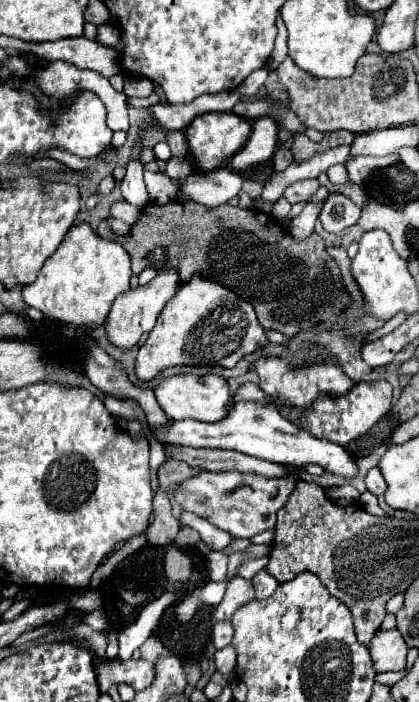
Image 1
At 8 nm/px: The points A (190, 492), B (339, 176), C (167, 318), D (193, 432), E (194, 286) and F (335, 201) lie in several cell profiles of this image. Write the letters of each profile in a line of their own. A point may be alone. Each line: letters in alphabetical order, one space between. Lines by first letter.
A
B
C E
D
F

